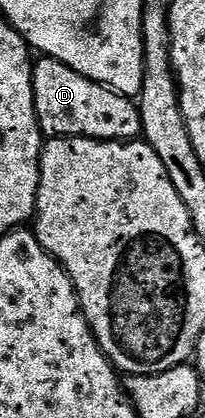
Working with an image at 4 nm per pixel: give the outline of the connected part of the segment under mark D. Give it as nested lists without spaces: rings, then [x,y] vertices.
[[[39,57],[33,67],[34,107],[43,135],[99,140],[134,140],[141,135],[142,117],[131,99],[80,76],[54,58]]]

